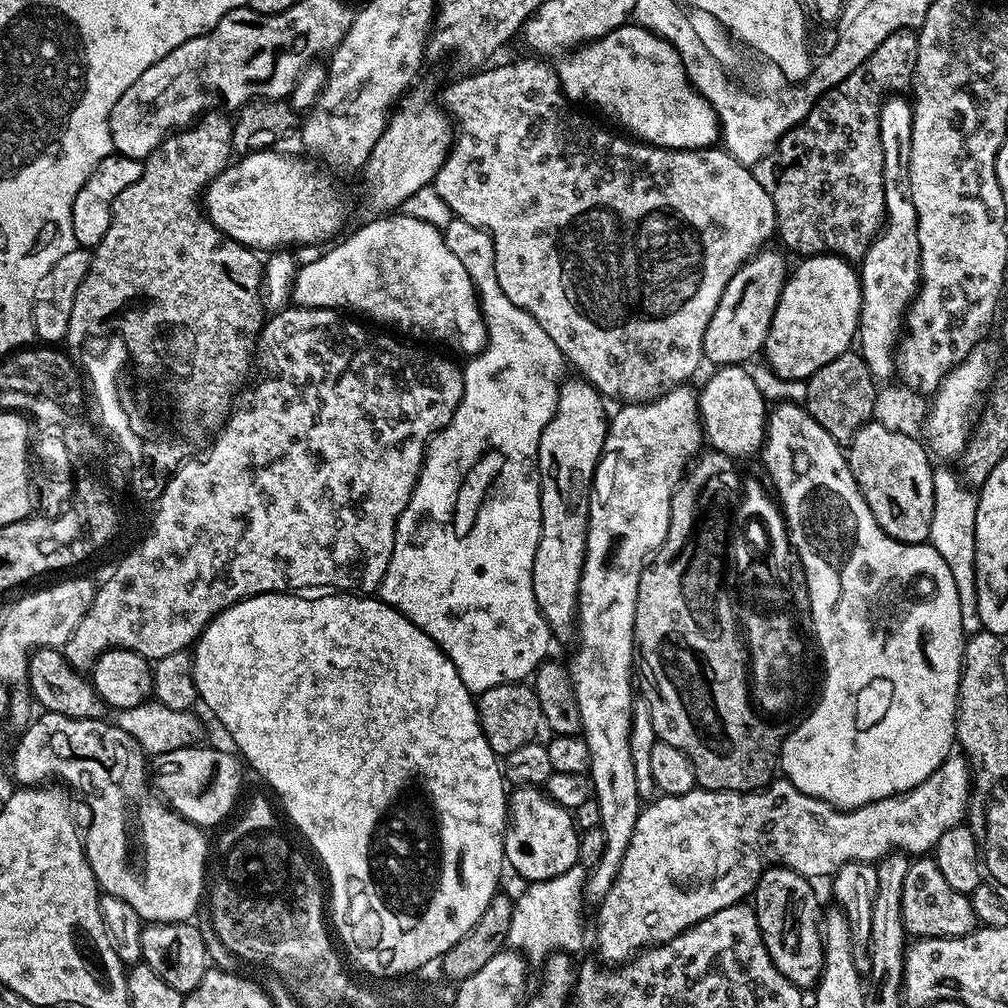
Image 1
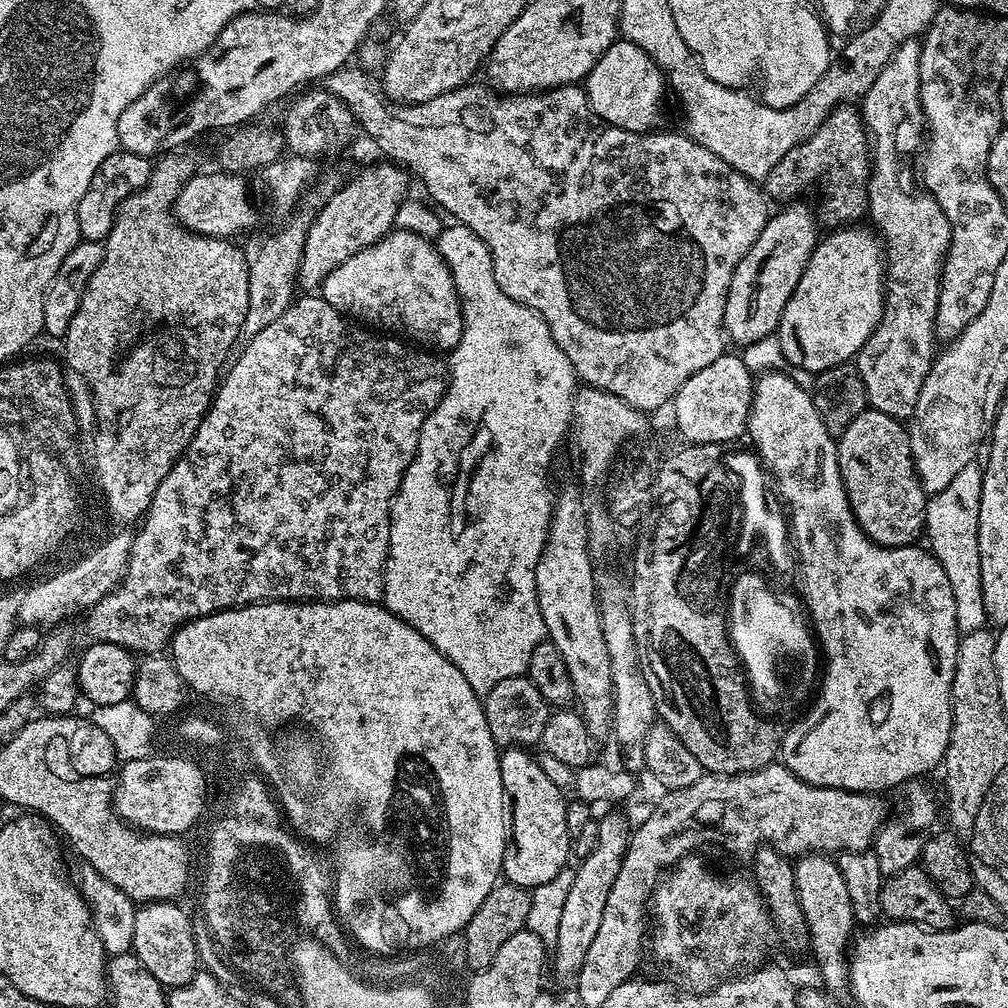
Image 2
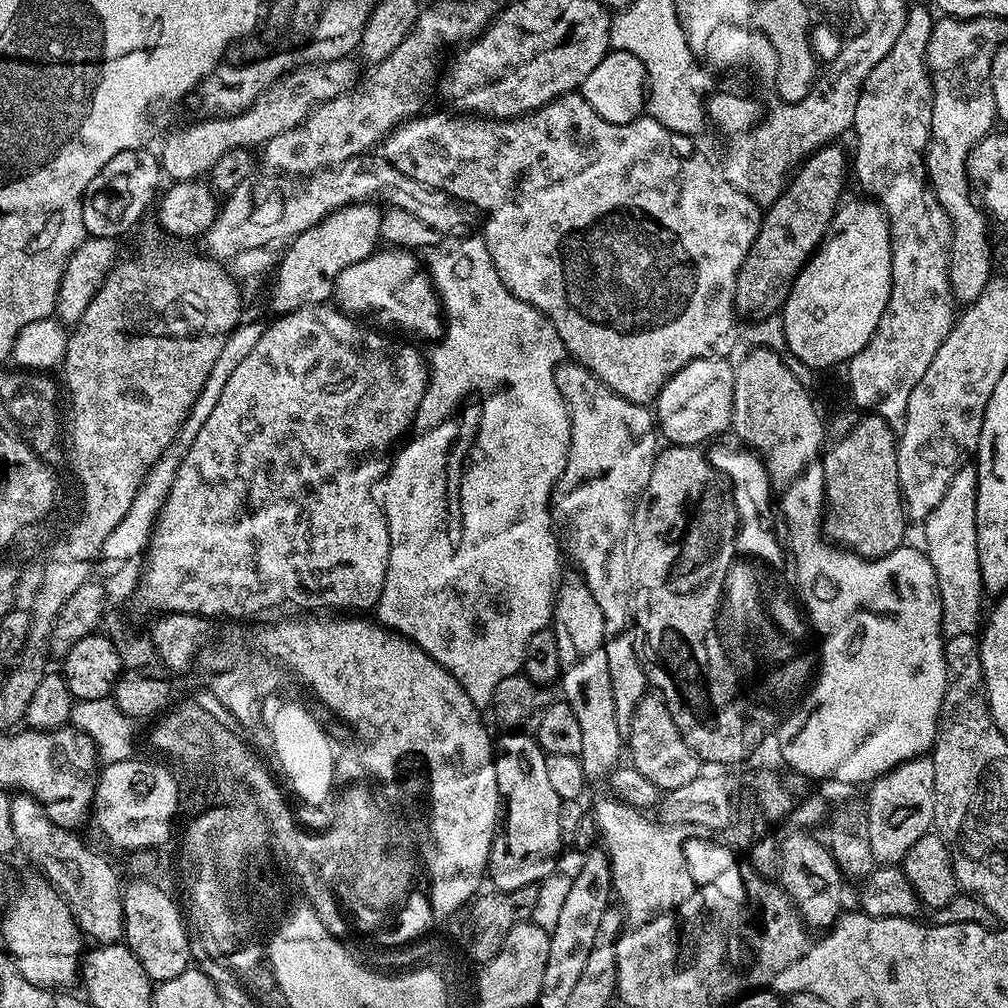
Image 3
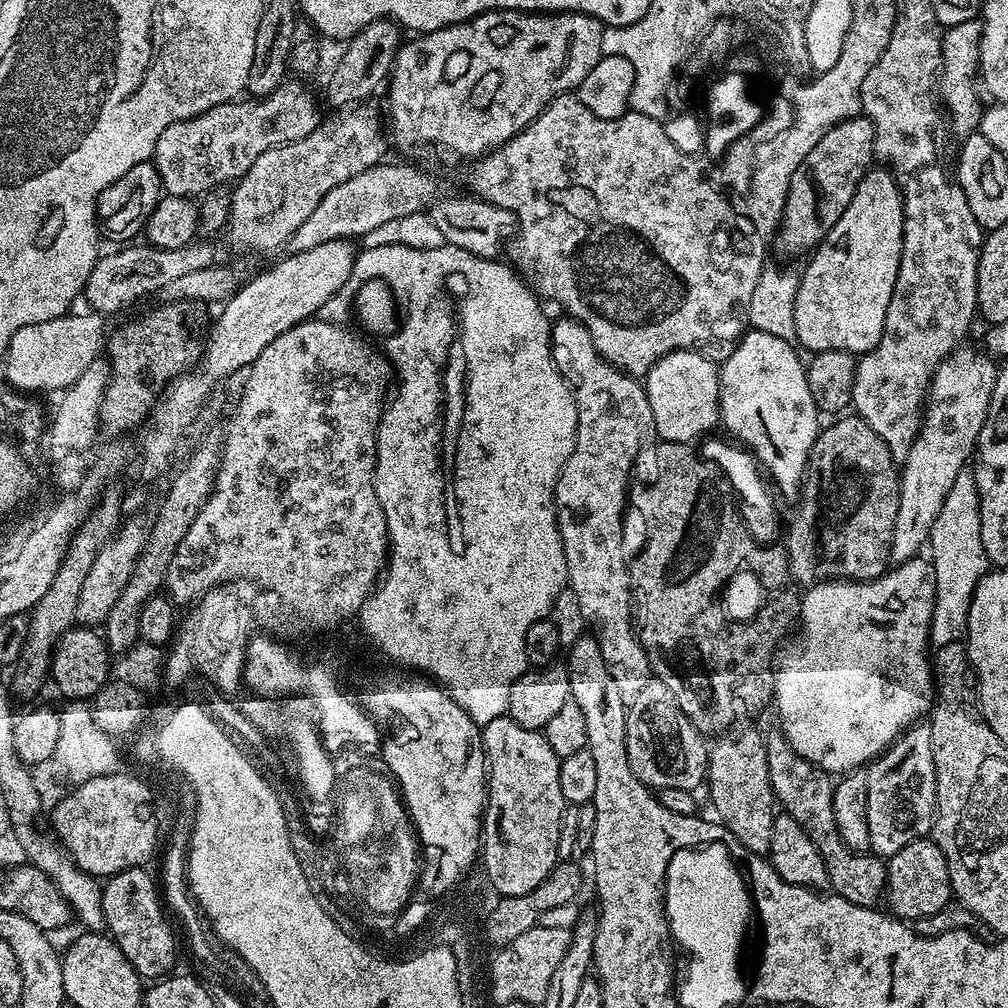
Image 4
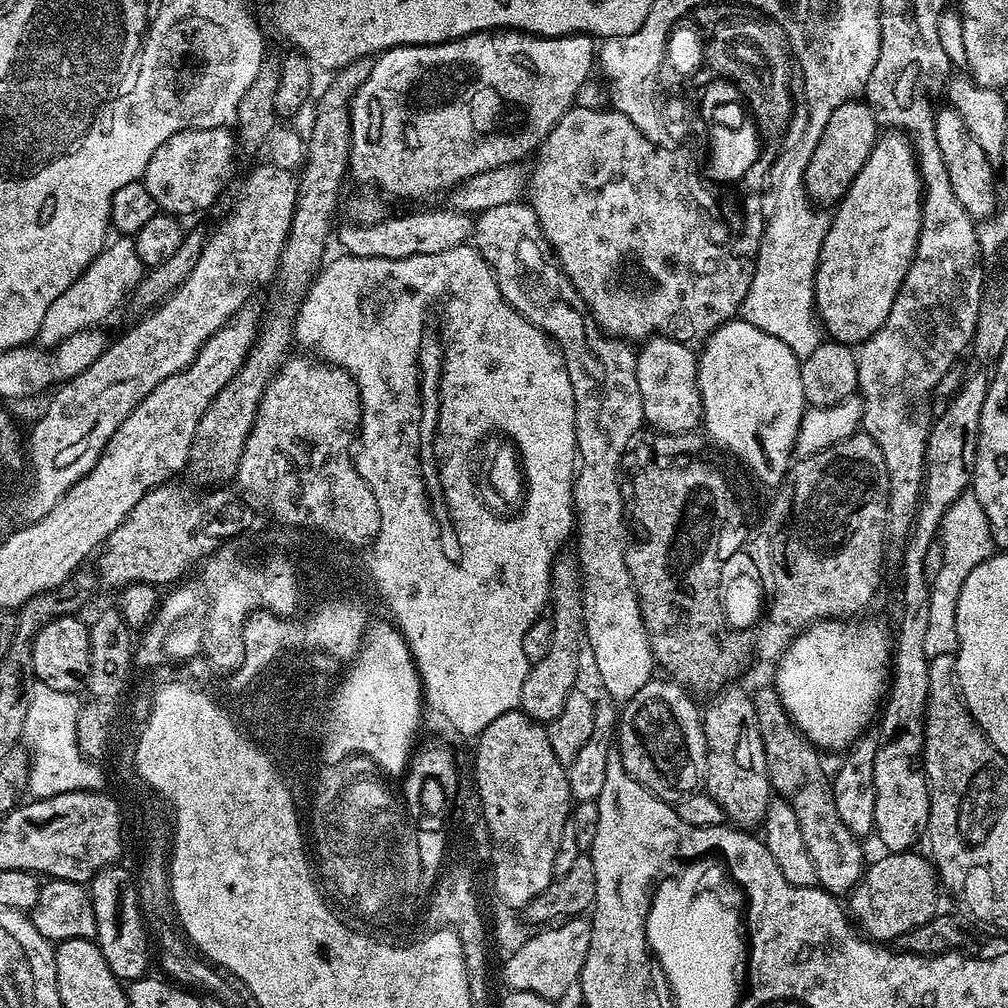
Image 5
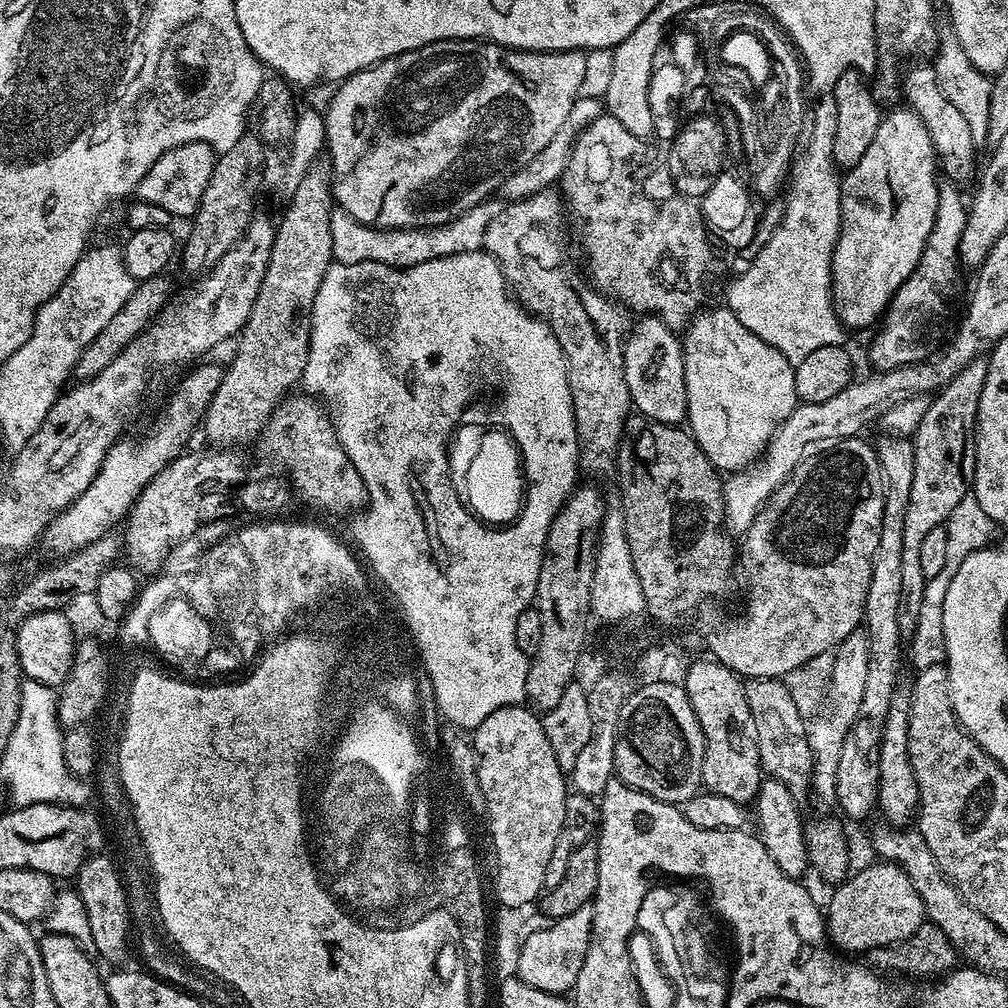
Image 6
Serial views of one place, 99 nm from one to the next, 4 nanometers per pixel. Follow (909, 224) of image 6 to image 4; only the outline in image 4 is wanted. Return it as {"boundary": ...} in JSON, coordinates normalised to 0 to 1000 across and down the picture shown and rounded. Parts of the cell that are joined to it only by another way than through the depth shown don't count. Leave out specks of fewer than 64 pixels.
{"boundary":[[[873,165],[866,166],[855,177],[855,181],[851,181],[851,188],[843,200],[843,204],[839,204],[835,216],[831,216],[831,220],[827,220],[827,224],[819,232],[817,239],[810,243],[808,249],[801,255],[801,258],[803,258],[798,270],[793,271],[794,283],[788,298],[788,323],[790,324],[790,336],[795,346],[803,345],[803,350],[806,351],[815,348],[839,348],[844,351],[856,351],[863,348],[867,343],[871,343],[871,339],[875,335],[875,323],[879,319],[879,304],[883,304],[883,292],[887,292],[887,280],[889,279],[893,253],[895,252],[896,227],[897,198],[893,195],[893,187],[889,184],[889,179],[885,176],[884,170]]]}

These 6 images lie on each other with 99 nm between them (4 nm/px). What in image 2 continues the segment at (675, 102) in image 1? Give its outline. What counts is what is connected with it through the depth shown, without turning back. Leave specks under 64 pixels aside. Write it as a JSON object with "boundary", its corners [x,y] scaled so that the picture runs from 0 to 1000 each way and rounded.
{"boundary":[[[618,38],[612,39],[600,50],[581,76],[583,100],[590,111],[601,121],[630,131],[652,126],[651,118],[659,103],[659,87],[661,91],[661,76],[645,54]]]}

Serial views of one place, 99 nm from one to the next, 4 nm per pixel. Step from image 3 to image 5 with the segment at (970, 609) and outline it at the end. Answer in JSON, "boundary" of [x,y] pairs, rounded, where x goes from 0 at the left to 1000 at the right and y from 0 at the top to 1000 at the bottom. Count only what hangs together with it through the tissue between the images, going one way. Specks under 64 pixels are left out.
{"boundary":[[[957,486],[943,500],[933,518],[931,529],[931,548],[933,544],[933,564],[928,564],[923,578],[923,618],[919,628],[919,649],[922,653],[931,649],[945,649],[950,643],[950,589],[954,589],[954,580],[962,573],[962,565],[986,551],[984,527],[970,498],[963,486]]]}

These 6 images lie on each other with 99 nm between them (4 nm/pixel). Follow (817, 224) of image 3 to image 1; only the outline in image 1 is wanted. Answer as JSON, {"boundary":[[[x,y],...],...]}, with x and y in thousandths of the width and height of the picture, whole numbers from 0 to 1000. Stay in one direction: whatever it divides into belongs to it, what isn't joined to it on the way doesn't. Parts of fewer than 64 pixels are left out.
{"boundary":[[[755,248],[733,266],[724,276],[716,296],[710,302],[708,312],[698,328],[697,356],[706,363],[738,363],[758,344],[758,335],[768,313],[770,300],[784,273],[784,262],[778,259],[779,251]]]}

